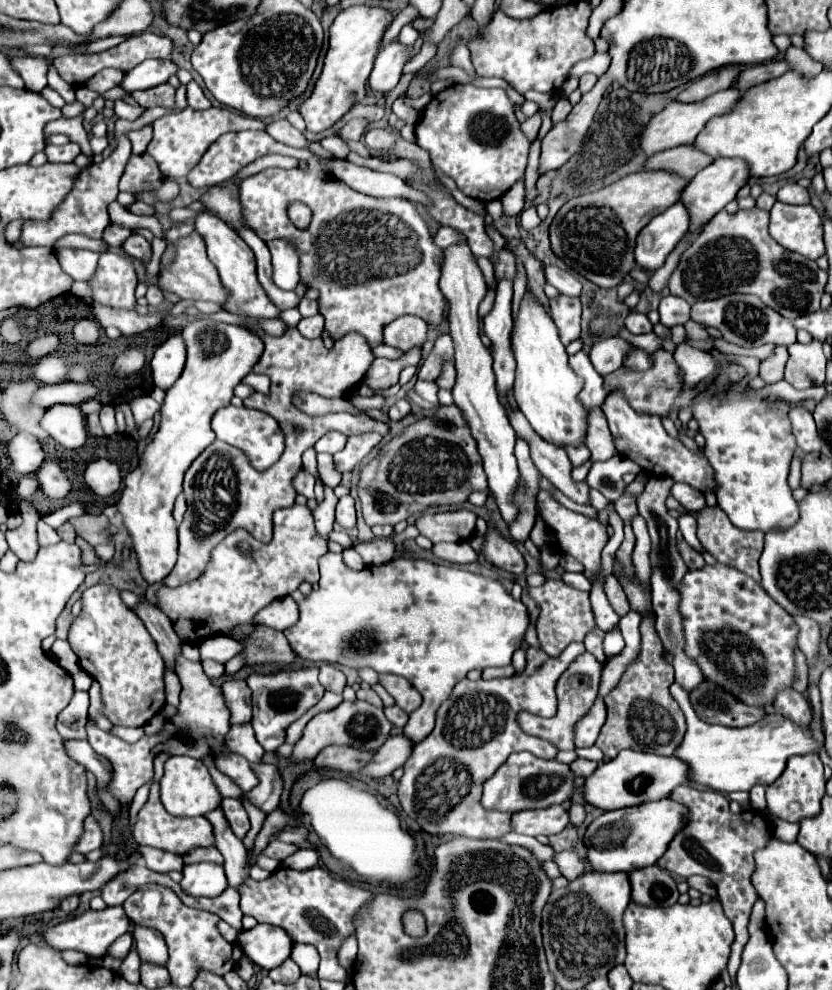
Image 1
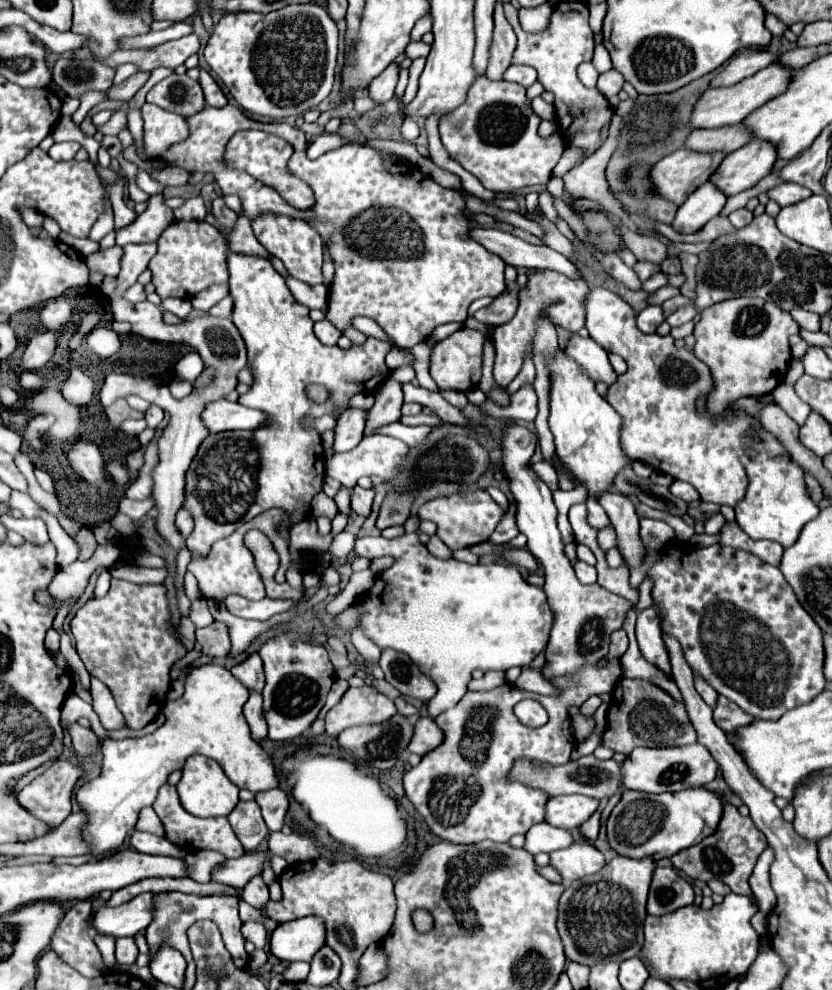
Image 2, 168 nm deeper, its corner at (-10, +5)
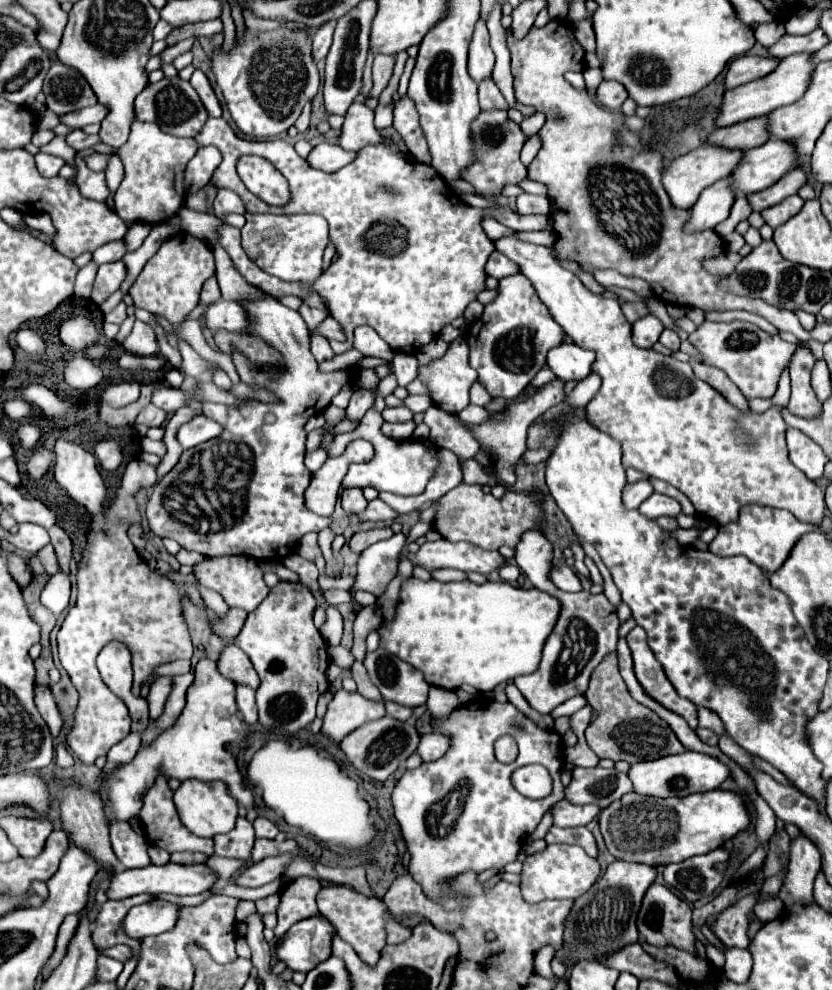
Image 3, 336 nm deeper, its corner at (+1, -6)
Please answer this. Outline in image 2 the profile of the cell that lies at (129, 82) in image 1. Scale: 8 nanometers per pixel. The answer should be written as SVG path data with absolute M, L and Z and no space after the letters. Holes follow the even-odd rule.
M139 71L139 73L135 73L133 77L125 79L121 85L115 85L115 87L107 89L107 91L105 91L105 97L107 97L109 101L123 101L123 103L129 103L131 97L143 87L143 83L145 83L147 79L149 79L149 73Z

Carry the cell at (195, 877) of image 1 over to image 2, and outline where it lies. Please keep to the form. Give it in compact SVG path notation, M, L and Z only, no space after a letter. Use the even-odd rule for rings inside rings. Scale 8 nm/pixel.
M253 851L245 853L239 859L227 859L221 867L213 871L213 881L243 889L253 877L263 873L267 861L271 861L269 851Z

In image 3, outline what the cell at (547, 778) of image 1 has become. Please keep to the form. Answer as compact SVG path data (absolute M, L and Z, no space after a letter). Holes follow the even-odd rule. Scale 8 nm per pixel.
M574 768L572 780L564 788L564 798L572 800L572 804L598 804L598 808L606 808L630 790L632 782L628 776L614 768Z

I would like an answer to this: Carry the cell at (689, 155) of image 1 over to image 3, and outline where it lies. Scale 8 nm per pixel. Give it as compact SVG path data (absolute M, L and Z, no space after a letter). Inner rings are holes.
M766 116L738 122L734 126L718 128L710 134L710 140L706 144L720 146L726 150L750 150L756 146L762 146L770 136L766 134Z

